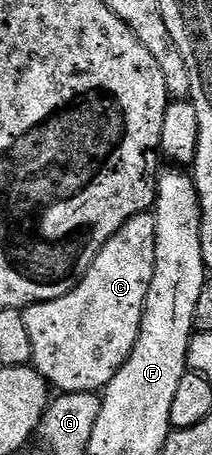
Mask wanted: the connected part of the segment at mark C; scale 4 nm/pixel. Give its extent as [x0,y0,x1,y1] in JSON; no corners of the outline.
[23,214,155,393]

